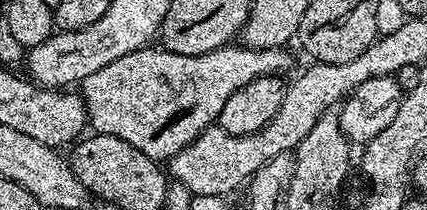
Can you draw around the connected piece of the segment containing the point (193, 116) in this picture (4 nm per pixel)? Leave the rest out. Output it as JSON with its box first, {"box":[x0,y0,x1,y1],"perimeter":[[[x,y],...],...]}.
{"box":[80,46,289,162],"perimeter":[[[147,46],[116,62],[108,62],[96,74],[88,74],[80,85],[86,103],[86,119],[95,133],[124,138],[148,158],[169,162],[217,121],[224,102],[248,82],[261,76],[285,73],[289,51],[281,48],[227,46],[203,56],[167,52],[165,47]]]}

